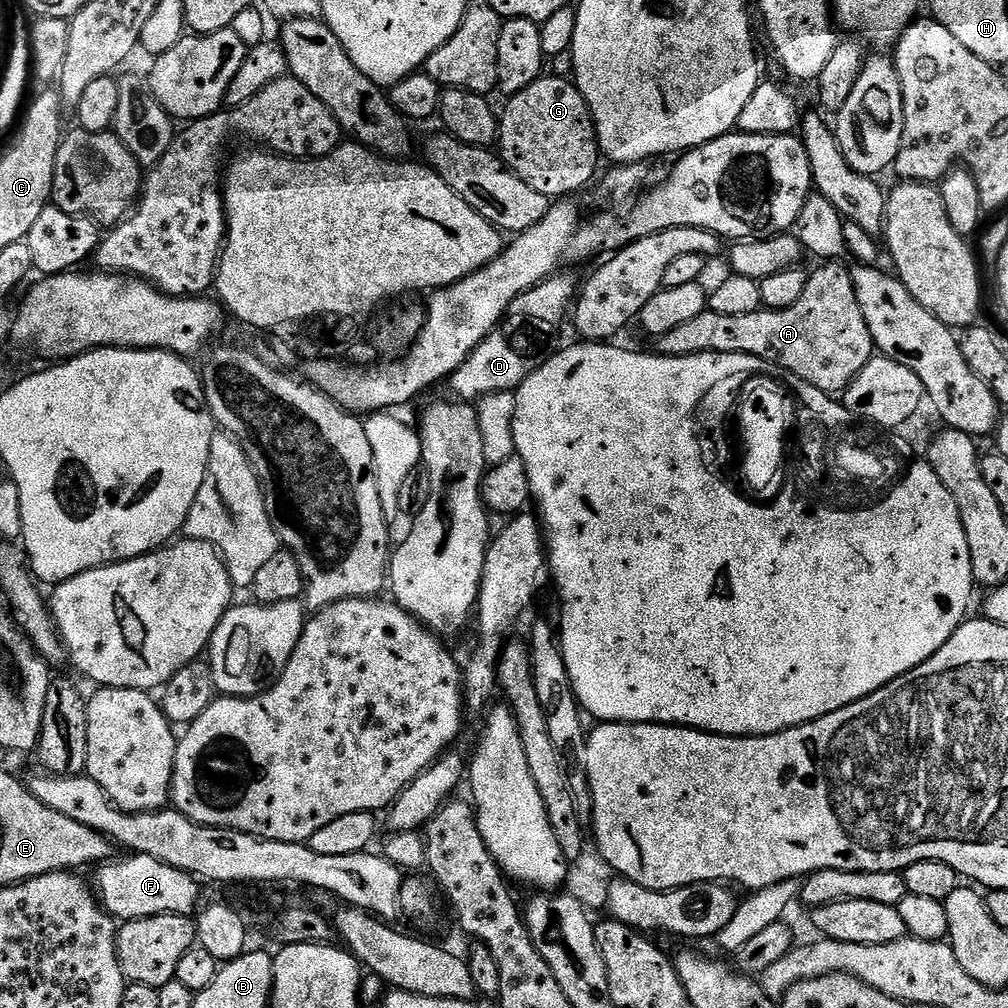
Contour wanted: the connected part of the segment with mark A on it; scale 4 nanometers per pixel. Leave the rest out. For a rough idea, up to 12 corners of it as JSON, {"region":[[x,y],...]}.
{"region":[[821,263],[794,306],[706,310],[662,356],[757,356],[843,393],[874,359],[851,271]]}

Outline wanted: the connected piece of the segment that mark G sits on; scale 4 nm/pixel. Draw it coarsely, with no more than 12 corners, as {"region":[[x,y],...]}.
{"region":[[541,75],[498,116],[498,155],[568,198],[602,161],[571,79]]}

